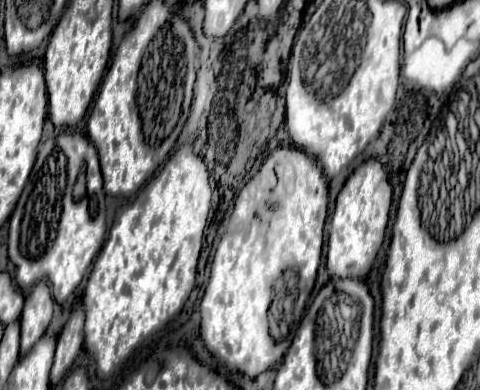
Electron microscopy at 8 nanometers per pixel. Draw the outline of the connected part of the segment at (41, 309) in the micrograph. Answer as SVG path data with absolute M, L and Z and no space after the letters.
M38 282L34 290L26 296L20 314L20 354L24 356L34 342L46 332L52 318L52 294L46 282Z

